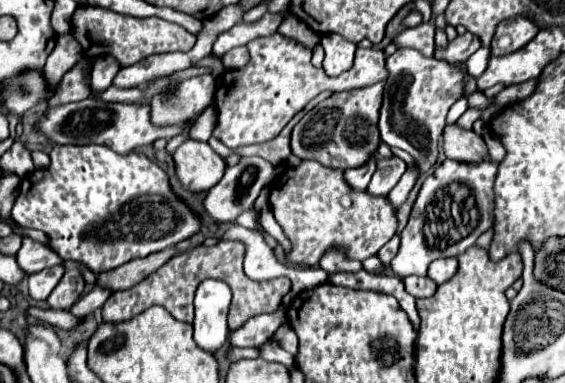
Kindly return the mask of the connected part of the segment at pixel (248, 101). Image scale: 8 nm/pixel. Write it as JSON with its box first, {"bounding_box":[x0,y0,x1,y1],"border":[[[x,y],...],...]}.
{"bounding_box":[213,32,387,148],"border":[[[279,32],[255,38],[247,44],[247,48],[251,54],[249,64],[239,70],[229,70],[217,78],[217,124],[213,136],[227,148],[273,140],[289,124],[289,120],[323,90],[343,92],[365,88],[387,78],[385,54],[377,48],[357,48],[353,68],[339,76],[327,76],[323,68],[315,68],[311,64],[311,48],[305,48],[301,42],[295,42]]]}

